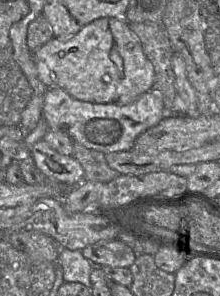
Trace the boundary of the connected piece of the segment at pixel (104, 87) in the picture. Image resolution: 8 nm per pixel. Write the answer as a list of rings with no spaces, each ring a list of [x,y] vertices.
[[[123,17],[100,18],[81,26],[78,33],[67,38],[53,37],[33,52],[40,81],[48,88],[59,88],[75,99],[91,103],[127,105],[152,90],[155,73],[144,54],[141,42]]]

